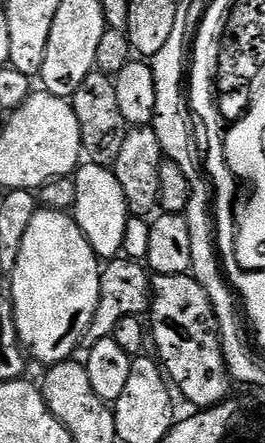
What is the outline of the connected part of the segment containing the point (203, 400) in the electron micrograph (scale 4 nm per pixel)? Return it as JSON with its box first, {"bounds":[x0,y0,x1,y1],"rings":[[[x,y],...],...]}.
{"bounds":[148,275,232,410],"rings":[[[191,275],[155,276],[152,281],[152,304],[148,314],[152,345],[158,348],[157,360],[167,378],[199,410],[216,406],[231,396],[232,380],[226,371],[222,338],[213,305],[204,287]]]}

